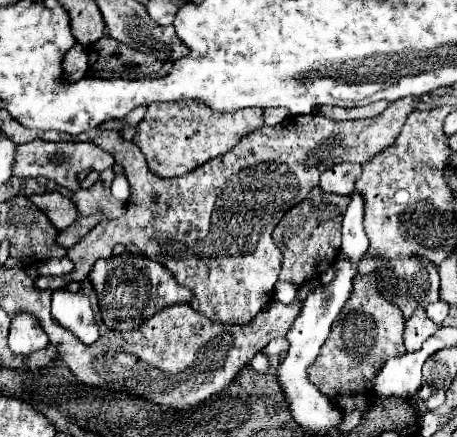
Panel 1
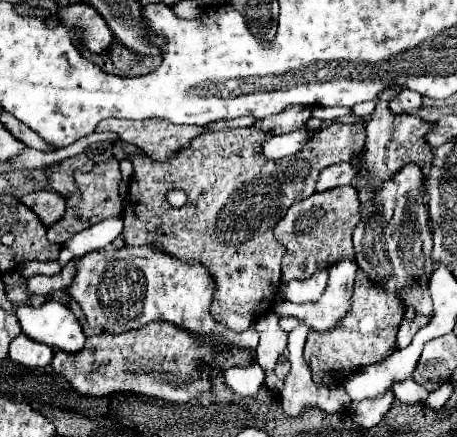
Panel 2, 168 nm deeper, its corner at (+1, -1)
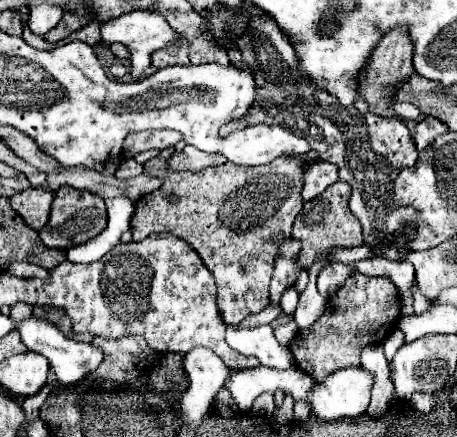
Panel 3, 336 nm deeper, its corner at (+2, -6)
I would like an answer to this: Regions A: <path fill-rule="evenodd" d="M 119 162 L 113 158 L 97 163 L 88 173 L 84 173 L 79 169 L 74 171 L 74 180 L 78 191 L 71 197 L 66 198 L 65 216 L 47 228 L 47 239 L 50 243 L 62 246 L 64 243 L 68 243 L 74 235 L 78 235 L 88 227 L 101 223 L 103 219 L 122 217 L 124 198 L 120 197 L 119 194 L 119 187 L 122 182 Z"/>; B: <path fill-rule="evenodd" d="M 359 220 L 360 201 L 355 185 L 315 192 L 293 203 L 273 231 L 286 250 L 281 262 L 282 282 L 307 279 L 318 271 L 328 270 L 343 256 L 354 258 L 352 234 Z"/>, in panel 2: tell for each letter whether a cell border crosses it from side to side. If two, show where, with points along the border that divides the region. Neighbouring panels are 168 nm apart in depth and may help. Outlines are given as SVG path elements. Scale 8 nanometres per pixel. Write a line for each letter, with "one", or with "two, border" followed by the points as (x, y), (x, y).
A: one
B: one

